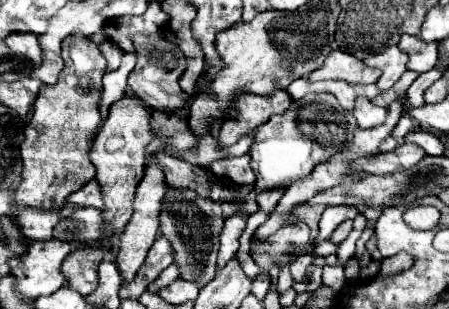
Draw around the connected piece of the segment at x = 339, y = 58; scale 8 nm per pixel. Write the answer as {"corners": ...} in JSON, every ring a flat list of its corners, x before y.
{"corners":[[333,50,325,64,315,70,309,80,317,82,317,80,343,80,349,84,371,84,377,82,381,76,381,72,377,68,369,68,365,66,361,60,357,60,355,56,341,52,341,50]]}

